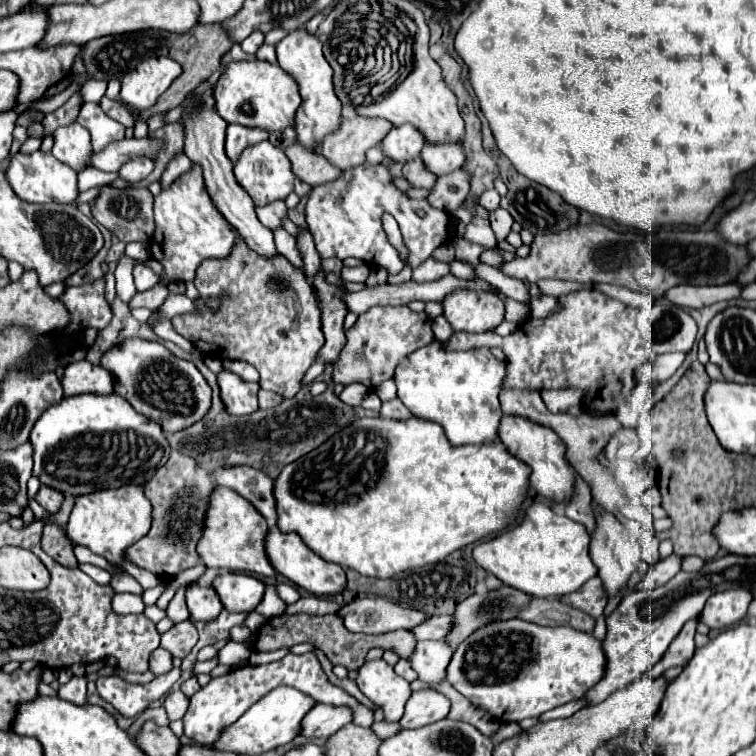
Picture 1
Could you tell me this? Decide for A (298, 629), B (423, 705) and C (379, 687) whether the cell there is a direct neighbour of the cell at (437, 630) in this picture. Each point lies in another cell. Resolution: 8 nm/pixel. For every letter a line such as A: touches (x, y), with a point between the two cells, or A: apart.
A: touches (413, 634)
B: apart
C: apart

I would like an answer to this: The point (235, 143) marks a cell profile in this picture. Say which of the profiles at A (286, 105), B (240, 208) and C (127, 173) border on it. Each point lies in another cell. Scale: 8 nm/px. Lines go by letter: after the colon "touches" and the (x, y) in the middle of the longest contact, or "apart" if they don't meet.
A: touches (250, 127)
B: touches (224, 147)
C: apart

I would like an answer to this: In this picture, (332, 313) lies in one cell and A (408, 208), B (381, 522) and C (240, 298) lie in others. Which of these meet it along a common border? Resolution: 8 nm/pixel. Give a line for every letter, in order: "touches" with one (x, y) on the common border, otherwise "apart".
A: touches (332, 257)
B: apart
C: touches (320, 316)

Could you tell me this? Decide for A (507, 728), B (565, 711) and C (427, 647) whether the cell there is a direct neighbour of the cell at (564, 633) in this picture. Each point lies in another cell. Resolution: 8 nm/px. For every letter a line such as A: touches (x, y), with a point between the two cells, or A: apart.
A: touches (509, 721)
B: touches (559, 705)
C: touches (448, 664)

